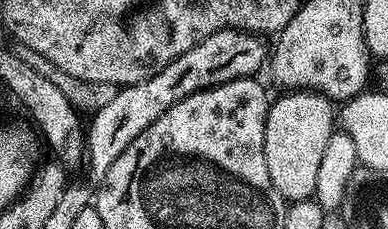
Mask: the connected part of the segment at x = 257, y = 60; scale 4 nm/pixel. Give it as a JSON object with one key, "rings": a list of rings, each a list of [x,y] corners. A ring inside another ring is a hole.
{"rings":[[[231,27],[223,31],[213,33],[205,37],[189,53],[181,53],[177,61],[165,65],[157,77],[149,77],[149,81],[141,81],[137,85],[119,87],[116,95],[108,103],[103,103],[99,107],[99,112],[91,119],[90,125],[86,128],[86,156],[85,166],[91,170],[91,175],[95,181],[101,181],[113,169],[113,161],[161,117],[177,101],[189,97],[198,91],[204,91],[210,87],[216,87],[229,81],[238,79],[250,79],[255,71],[264,70],[269,59],[269,43],[264,36],[255,35],[251,31],[235,31]]]}

